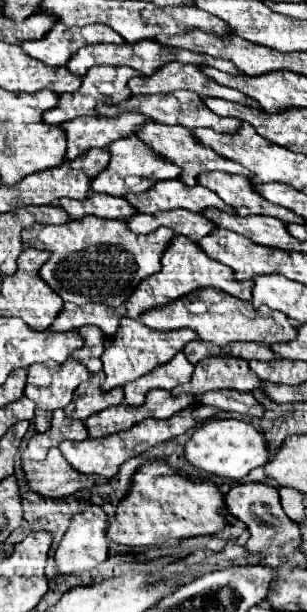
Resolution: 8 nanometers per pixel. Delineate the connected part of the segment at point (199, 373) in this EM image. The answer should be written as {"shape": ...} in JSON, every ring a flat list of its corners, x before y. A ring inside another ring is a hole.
{"shape":[[208,357,200,361,188,385,172,389,172,395,202,395,214,389,234,389,234,391,254,391,260,387,258,375,252,375,244,359,232,357]]}

